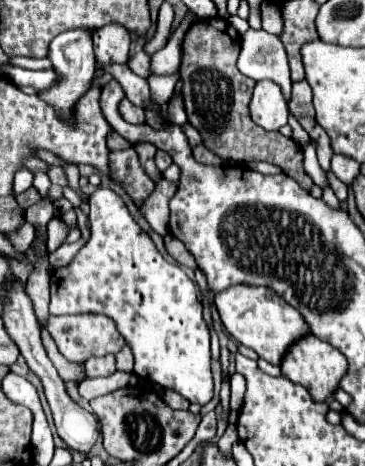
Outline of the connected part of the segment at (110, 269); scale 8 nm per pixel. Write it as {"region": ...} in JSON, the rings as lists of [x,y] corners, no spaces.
{"region":[[[96,189],[90,199],[90,239],[70,261],[68,267],[56,269],[50,279],[50,313],[52,315],[76,315],[76,313],[102,313],[114,319],[120,335],[132,349],[134,373],[140,379],[148,379],[164,389],[180,393],[190,403],[206,405],[214,395],[212,371],[210,371],[210,333],[202,317],[202,303],[198,299],[198,287],[178,267],[170,265],[152,245],[152,239],[134,223],[128,215],[124,201],[110,189]]]}

